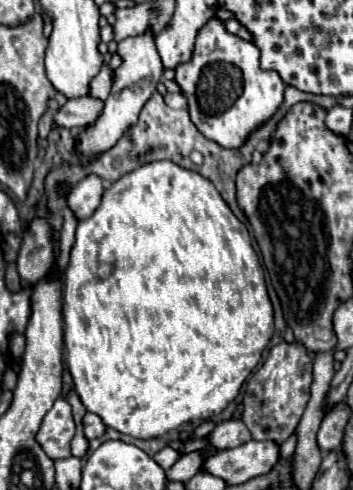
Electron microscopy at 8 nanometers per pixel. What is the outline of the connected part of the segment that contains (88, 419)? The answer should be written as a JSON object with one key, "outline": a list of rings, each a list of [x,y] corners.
{"outline":[[[86,412],[86,414],[84,414],[82,426],[84,426],[84,436],[86,436],[88,440],[100,438],[100,436],[104,434],[104,430],[106,430],[104,422],[102,422],[96,414],[92,414],[92,412]]]}

